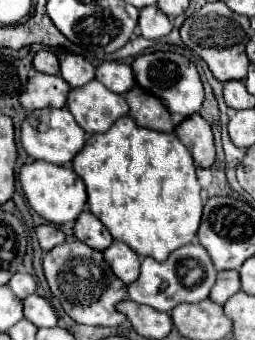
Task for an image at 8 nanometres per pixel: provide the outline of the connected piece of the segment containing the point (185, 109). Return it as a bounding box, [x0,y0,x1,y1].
[132,52,204,118]

